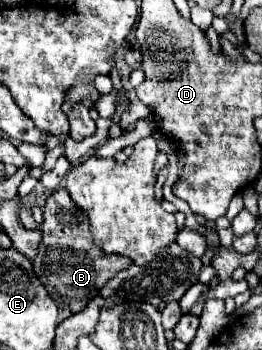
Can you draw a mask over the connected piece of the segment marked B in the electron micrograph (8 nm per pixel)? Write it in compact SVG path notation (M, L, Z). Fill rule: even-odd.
M58 188L46 198L42 222L44 240L34 260L34 272L46 286L48 294L58 302L58 322L84 310L84 306L102 290L102 286L112 276L132 264L130 258L104 254L104 250L100 250L100 246L92 242L92 232L88 230L88 226L88 216L80 212L80 208L72 202L66 188Z

